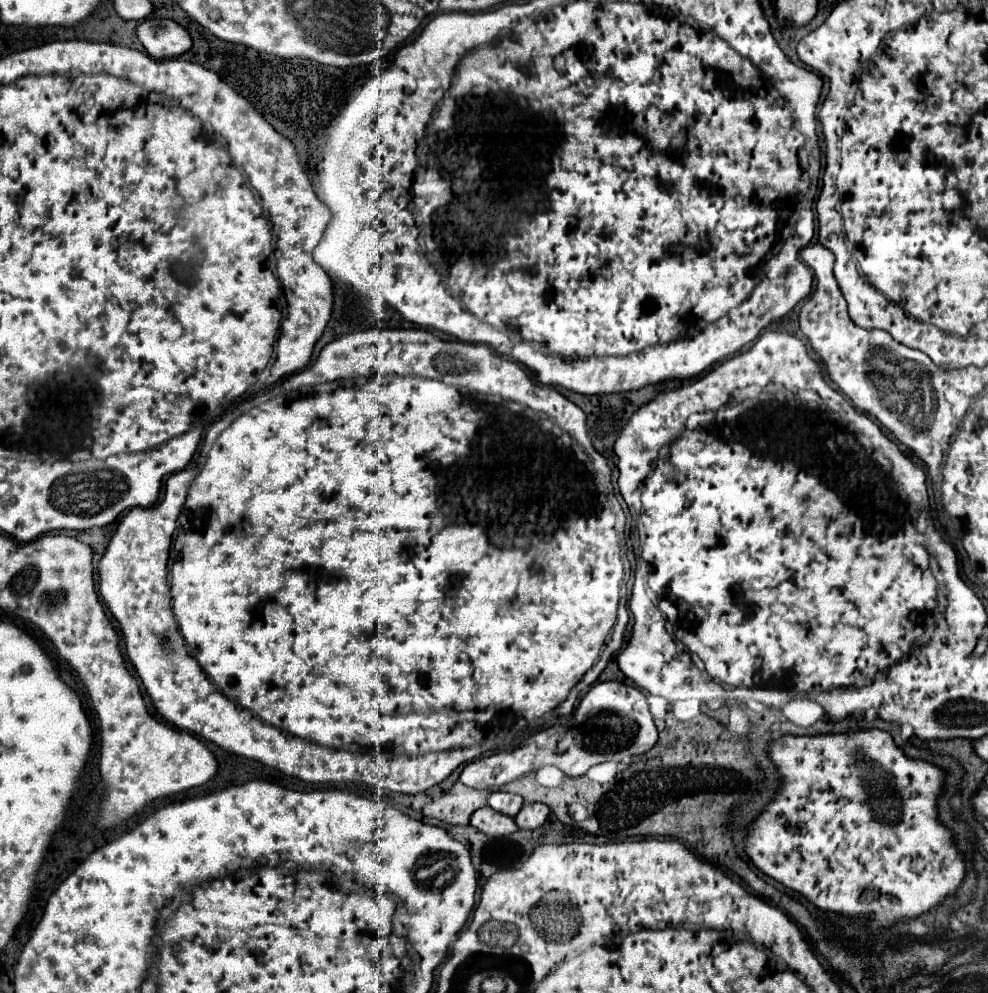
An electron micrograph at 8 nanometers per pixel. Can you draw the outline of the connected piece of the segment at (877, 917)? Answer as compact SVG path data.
M880 729L856 731L856 733L844 733L844 735L826 735L826 737L784 735L782 739L768 745L768 753L780 769L782 789L778 791L776 799L766 807L766 811L756 819L756 823L752 825L752 831L748 835L748 841L746 841L748 857L768 877L780 881L788 889L800 891L810 901L814 901L822 911L834 911L834 913L850 915L850 917L868 917L870 919L868 927L872 927L872 929L882 929L886 925L892 925L896 919L918 917L920 913L924 913L924 911L932 909L934 905L938 905L940 901L944 901L946 895L952 895L956 891L956 887L960 885L960 881L964 877L964 861L952 841L954 837L936 819L936 799L942 791L942 781L944 781L942 769L938 769L936 765L930 765L930 763L908 759L896 747L890 733L880 731Z

